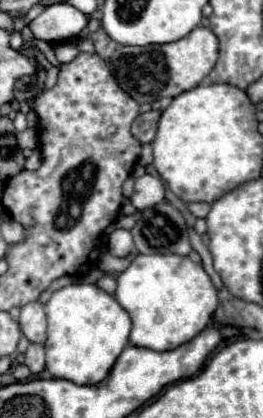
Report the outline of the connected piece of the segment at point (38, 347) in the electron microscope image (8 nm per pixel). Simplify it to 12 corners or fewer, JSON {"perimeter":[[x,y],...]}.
{"perimeter":[[29,344],[25,364],[31,374],[45,370],[43,344]]}

